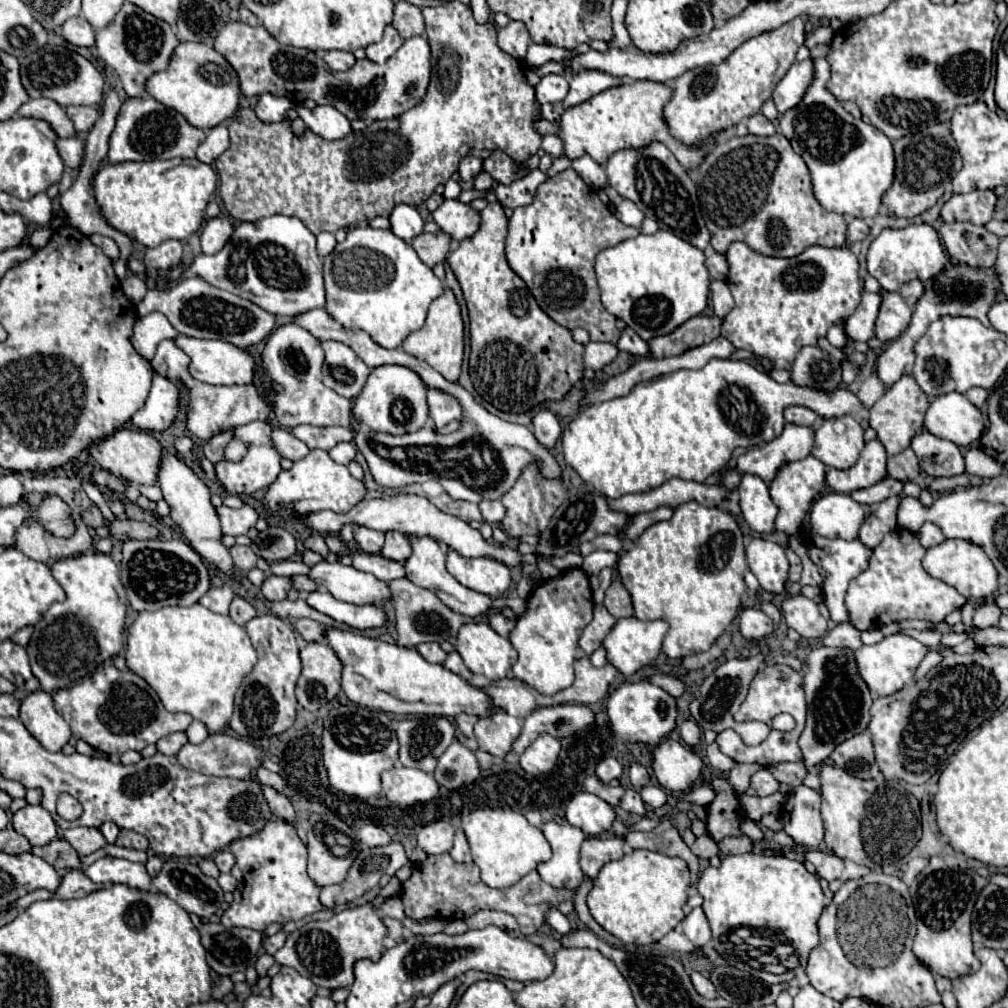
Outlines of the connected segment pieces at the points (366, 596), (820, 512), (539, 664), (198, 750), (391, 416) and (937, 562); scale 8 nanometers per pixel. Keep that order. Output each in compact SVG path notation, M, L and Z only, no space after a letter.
M340 561L314 565L310 577L318 585L324 585L336 599L352 605L382 605L392 599L388 583L376 579L372 573L346 567Z
M822 493L810 511L810 527L814 533L834 539L856 539L866 517L866 509L842 493Z
M572 567L554 579L544 579L526 599L526 611L516 619L510 643L518 651L514 677L542 695L554 695L574 683L572 663L578 651L578 637L592 619L592 591L582 567Z
M212 733L204 743L200 745L192 745L186 743L178 755L176 755L178 763L184 769L196 771L196 773L204 773L204 775L214 775L214 777L234 777L234 779L250 779L252 777L252 769L256 769L262 759L264 759L264 751L260 751L258 747L254 747L248 741L242 741L238 737L230 737L230 735L220 735L220 733Z
M380 365L372 369L366 387L354 401L354 415L360 423L366 423L372 431L382 431L390 435L402 435L418 431L428 421L426 407L428 387L422 383L422 377L416 371L410 371L402 365Z
M944 539L940 545L930 547L926 551L926 557L922 559L922 567L928 575L948 583L966 599L984 599L998 589L998 573L988 555L982 551L982 547L962 539Z

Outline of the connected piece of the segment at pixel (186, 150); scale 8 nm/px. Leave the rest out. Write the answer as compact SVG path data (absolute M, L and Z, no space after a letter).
M152 97L126 99L118 113L116 127L110 135L110 163L122 161L150 161L150 159L172 159L172 157L196 157L198 145L206 139L206 133L192 127L178 111L158 103Z

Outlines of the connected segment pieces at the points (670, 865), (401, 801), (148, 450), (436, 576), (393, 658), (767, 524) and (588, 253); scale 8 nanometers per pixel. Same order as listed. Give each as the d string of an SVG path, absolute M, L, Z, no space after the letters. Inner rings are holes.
M636 849L602 867L588 893L588 907L596 923L622 943L648 945L660 941L684 919L682 907L688 899L688 887L690 873L682 859Z
M398 765L382 773L382 795L398 805L428 803L438 795L438 791L440 785L434 775L420 769L408 769Z
M118 429L110 437L94 443L90 447L90 455L96 459L96 463L102 469L106 469L106 471L110 471L114 475L120 475L120 477L128 479L130 483L152 485L156 481L162 447L150 433L146 433L142 429Z
M406 535L410 539L410 547L412 547L412 555L410 559L406 559L404 567L406 567L406 579L410 579L414 585L418 587L424 587L424 589L430 589L438 595L438 599L448 605L452 611L456 613L462 613L462 615L468 615L468 617L476 617L480 613L484 613L486 609L490 609L492 605L492 599L484 593L478 593L478 591L472 591L468 587L464 587L462 583L458 583L448 571L446 571L446 551L440 543L434 543L434 539L418 539L418 535Z
M328 629L326 637L328 645L336 651L344 665L342 691L356 705L362 705L372 711L386 711L398 715L412 713L436 717L456 717L460 713L484 717L486 713L496 711L484 689L474 687L472 683L442 665L434 665L422 659L416 649L400 647L396 643L370 639L340 629Z
M744 475L738 487L740 509L750 529L758 533L770 533L774 529L774 517L778 507L774 505L768 485L758 475Z
M566 169L542 185L538 185L534 201L524 207L516 207L510 221L508 221L508 237L506 237L506 259L510 267L526 281L528 289L536 297L538 305L544 313L548 313L556 323L568 329L582 327L590 333L592 341L610 341L616 343L620 331L616 327L616 317L610 315L602 301L600 291L594 275L594 257L624 239L636 237L640 231L636 227L624 225L616 215L614 209L600 201L596 191L582 181L582 177L574 169Z

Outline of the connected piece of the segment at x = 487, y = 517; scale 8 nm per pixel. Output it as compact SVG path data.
M482 501L482 503L478 503L478 507L480 507L484 521L488 521L488 523L500 523L504 519L506 509L500 501Z

